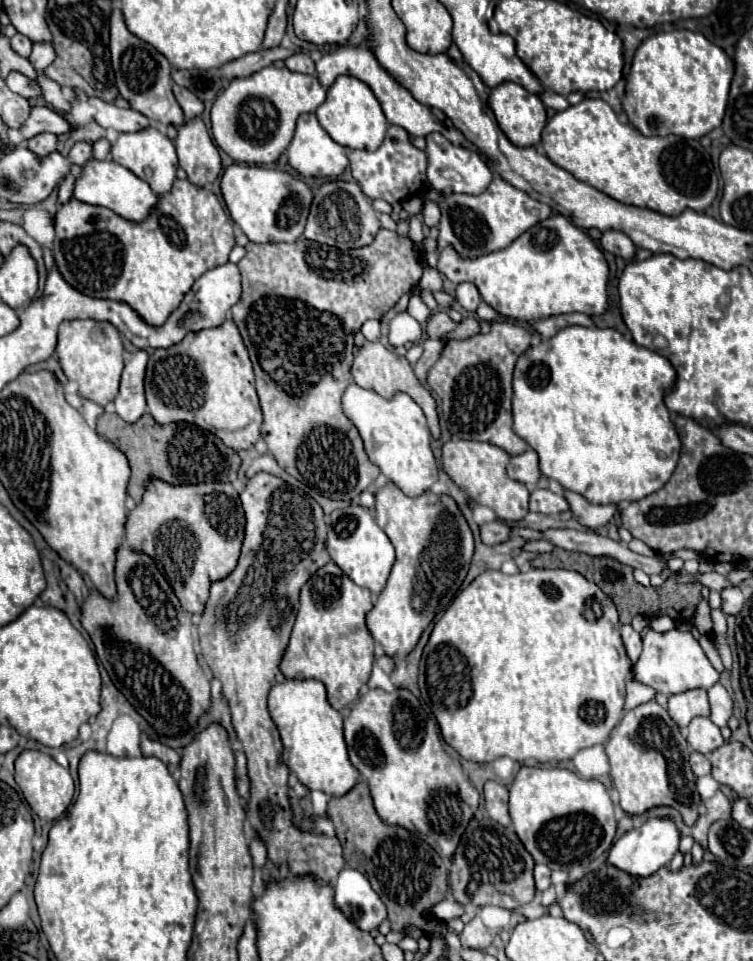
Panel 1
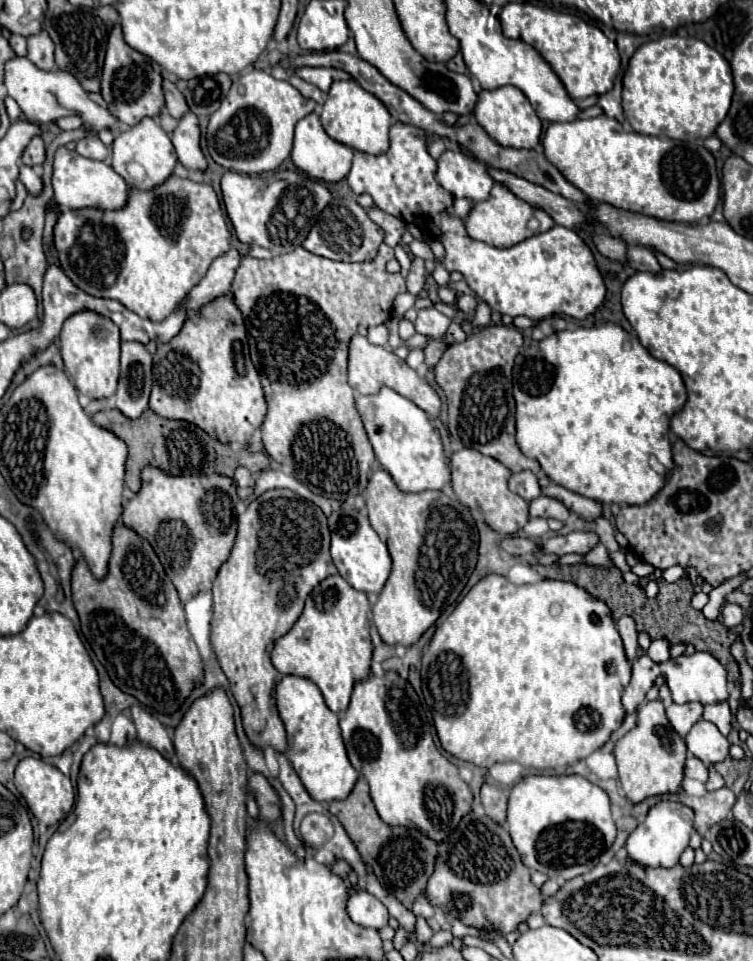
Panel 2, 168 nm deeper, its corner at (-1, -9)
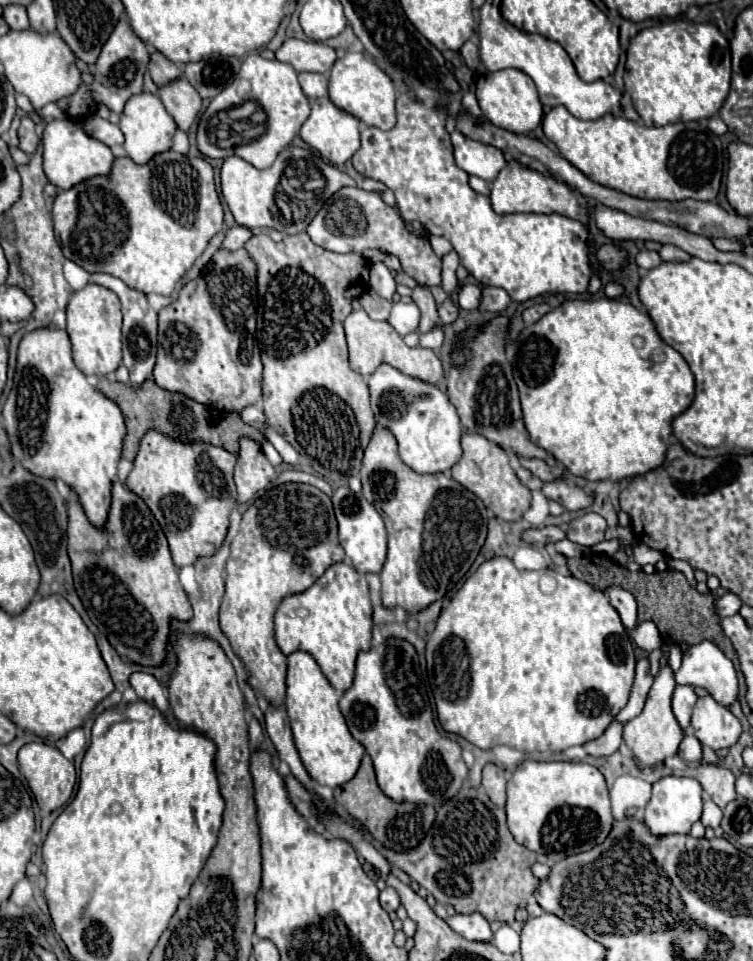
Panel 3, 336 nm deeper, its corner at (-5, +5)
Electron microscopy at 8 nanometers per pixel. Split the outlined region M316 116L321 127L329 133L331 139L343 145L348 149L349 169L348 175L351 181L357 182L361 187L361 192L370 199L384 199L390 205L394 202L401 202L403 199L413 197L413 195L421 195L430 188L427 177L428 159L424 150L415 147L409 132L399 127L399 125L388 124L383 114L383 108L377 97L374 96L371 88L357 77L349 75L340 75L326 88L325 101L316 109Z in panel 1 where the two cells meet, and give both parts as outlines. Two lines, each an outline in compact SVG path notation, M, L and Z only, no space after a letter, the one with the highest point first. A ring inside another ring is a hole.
M340 75L326 88L325 101L316 109L321 127L331 139L348 150L374 151L385 139L388 121L371 88L357 77Z
M388 124L385 139L377 150L348 150L348 158L350 164L348 175L350 171L353 175L353 177L350 177L351 181L357 182L361 187L361 192L372 200L384 199L384 201L393 205L394 202L401 202L403 199L413 197L413 195L420 196L427 188L430 188L426 174L428 167L427 155L424 150L415 147L409 132L403 127L399 127L399 125Z

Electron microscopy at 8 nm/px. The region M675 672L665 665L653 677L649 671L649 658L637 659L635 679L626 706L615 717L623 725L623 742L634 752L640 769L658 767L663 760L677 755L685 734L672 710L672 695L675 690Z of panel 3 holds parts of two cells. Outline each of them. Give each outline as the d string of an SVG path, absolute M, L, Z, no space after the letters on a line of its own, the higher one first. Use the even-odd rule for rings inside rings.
M649 658L637 659L635 666L635 679L631 688L629 700L627 700L626 706L620 709L618 715L615 717L616 722L620 722L624 725L625 722L633 720L641 714L644 709L648 692L653 683L653 676L649 671Z
M665 665L658 668L641 714L623 725L623 742L634 752L640 769L658 767L658 765L663 764L664 759L678 753L678 747L680 747L680 742L685 734L673 714L671 705L676 685L675 672L670 666Z

